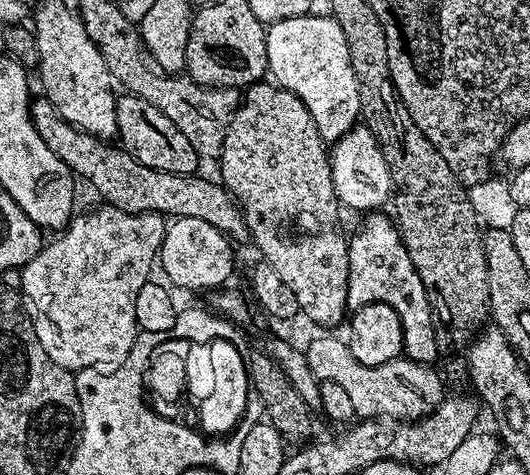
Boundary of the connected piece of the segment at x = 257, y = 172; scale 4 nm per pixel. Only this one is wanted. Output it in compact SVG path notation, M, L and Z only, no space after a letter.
M261 82L253 84L243 93L242 106L237 107L234 115L231 117L228 133L224 135L224 148L220 151L218 157L220 163L220 176L225 188L240 206L240 211L244 214L245 223L248 225L250 240L256 243L256 248L261 252L263 259L274 270L278 270L278 274L282 278L282 282L286 282L286 286L290 286L290 290L294 293L294 298L298 298L298 306L301 313L306 317L309 316L316 324L321 324L321 329L332 330L335 324L345 323L348 307L348 240L340 237L332 228L320 228L313 236L304 236L299 240L296 236L288 233L288 224L292 224L295 220L317 220L320 224L332 224L336 220L336 208L338 209L338 201L336 192L334 191L334 182L332 181L332 162L330 159L329 149L326 143L319 136L318 127L315 126L314 119L311 117L310 110L306 108L299 97L292 92L277 86L272 82Z

